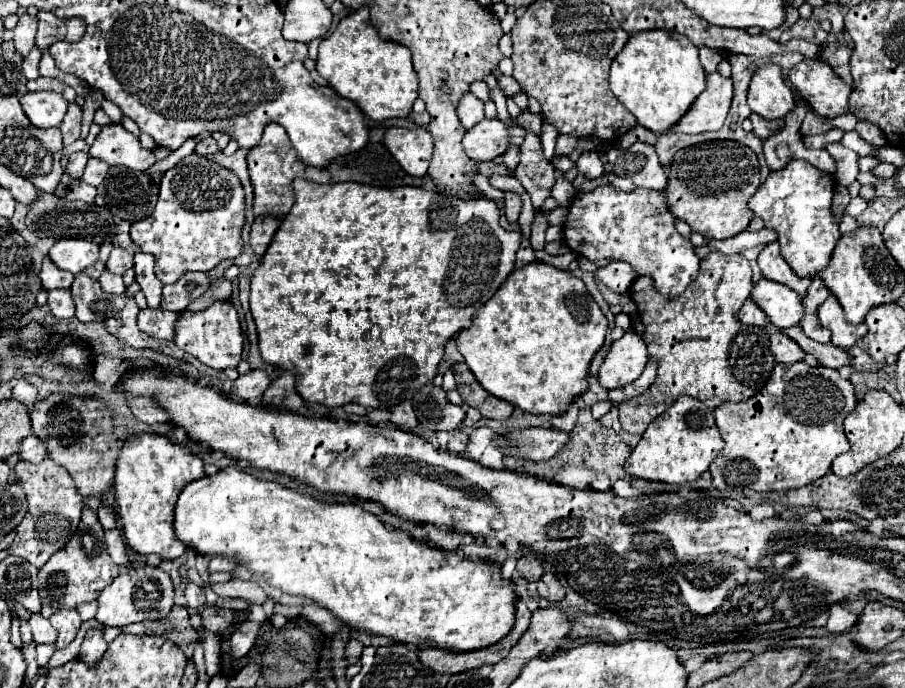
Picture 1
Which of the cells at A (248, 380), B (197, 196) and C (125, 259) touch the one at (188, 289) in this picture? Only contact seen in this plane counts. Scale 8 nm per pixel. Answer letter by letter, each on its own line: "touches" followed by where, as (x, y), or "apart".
A: apart
B: touches (184, 273)
C: apart

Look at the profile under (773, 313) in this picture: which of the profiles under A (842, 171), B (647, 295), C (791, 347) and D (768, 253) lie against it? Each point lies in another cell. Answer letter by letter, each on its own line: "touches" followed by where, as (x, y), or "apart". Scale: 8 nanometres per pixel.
A: apart
B: touches (750, 289)
C: touches (775, 325)
D: touches (784, 284)

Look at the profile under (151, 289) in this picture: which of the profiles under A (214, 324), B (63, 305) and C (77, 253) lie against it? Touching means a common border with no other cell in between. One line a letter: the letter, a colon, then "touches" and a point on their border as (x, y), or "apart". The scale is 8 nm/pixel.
A: apart
B: apart
C: apart

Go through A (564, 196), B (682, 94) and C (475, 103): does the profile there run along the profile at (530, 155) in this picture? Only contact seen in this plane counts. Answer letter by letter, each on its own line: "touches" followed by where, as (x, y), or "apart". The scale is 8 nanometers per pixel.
A: touches (552, 187)
B: apart
C: apart

